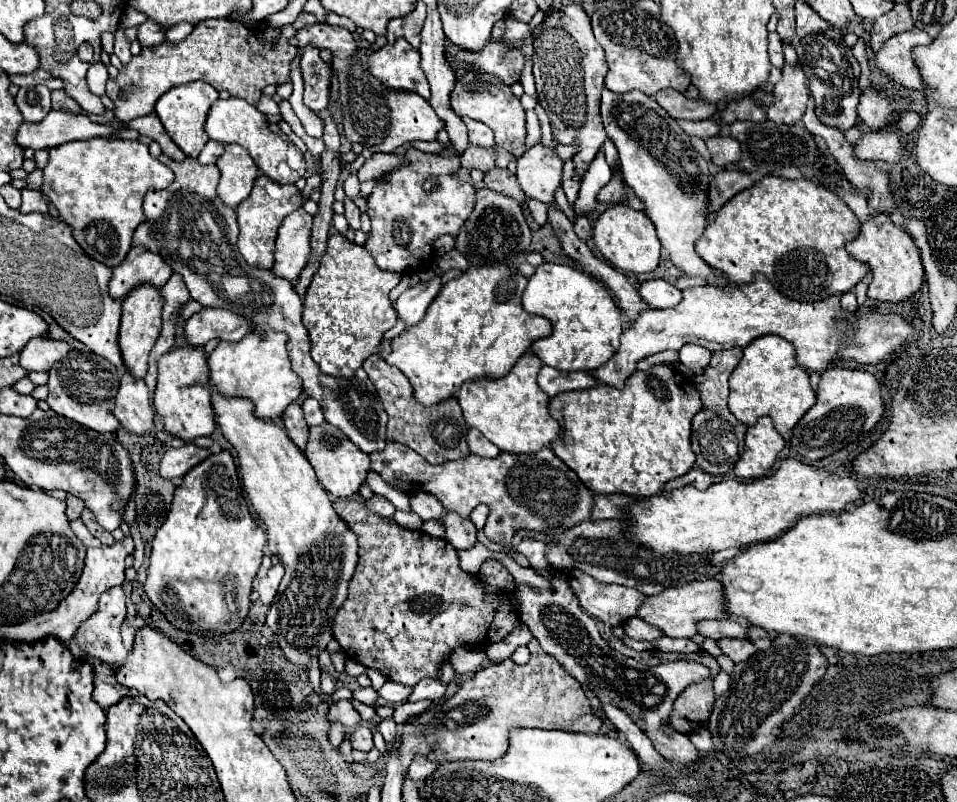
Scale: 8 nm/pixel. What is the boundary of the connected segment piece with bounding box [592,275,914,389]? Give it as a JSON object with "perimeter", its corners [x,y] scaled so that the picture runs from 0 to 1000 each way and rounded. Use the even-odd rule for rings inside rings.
{"perimeter":[[[794,343],[784,355],[771,358],[721,358],[715,360],[715,373],[704,385],[677,385],[673,388],[654,415],[650,415],[648,435],[642,445],[619,463],[619,468],[639,483],[650,483],[654,470],[665,463],[665,453],[677,443],[704,435],[708,438],[717,428],[740,433],[742,438],[780,433],[796,418],[815,418],[832,433],[832,448],[844,465],[859,465],[871,450],[890,448],[897,455],[915,455],[928,448],[940,430],[947,428],[947,418],[953,418],[953,398],[943,393],[922,390],[888,390],[878,380],[876,368],[865,373],[842,378],[830,375],[811,363],[811,358]]]}

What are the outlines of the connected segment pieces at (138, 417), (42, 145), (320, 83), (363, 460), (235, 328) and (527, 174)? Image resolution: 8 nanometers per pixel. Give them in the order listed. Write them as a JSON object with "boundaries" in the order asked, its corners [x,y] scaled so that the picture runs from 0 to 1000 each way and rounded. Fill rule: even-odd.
{"boundaries":[[[[134,465],[125,475],[121,493],[121,522],[140,542],[155,542],[161,535],[161,510],[157,502],[157,488],[150,475],[138,473]]],[[[52,138],[42,153],[23,153],[17,166],[17,178],[23,186],[54,186],[69,176],[115,171],[119,158],[123,158],[123,151],[119,151],[119,156],[102,156],[88,141],[75,143],[69,138]]],[[[320,56],[316,61],[313,84],[318,103],[318,130],[329,140],[341,136],[348,90],[346,82],[334,74],[332,59]]],[[[339,525],[332,532],[324,532],[324,545],[322,545],[322,555],[320,555],[320,572],[328,582],[334,605],[345,617],[349,617],[353,622],[362,622],[362,620],[372,617],[385,592],[385,585],[387,585],[387,570],[382,565],[378,565],[353,532],[345,530],[343,525]]],[[[211,385],[192,405],[192,423],[199,430],[215,430],[219,423],[251,425],[261,415],[261,403],[236,385]]],[[[562,178],[541,198],[539,221],[550,246],[579,253],[579,238],[587,223],[587,201],[581,196],[579,186],[571,186]]]]}

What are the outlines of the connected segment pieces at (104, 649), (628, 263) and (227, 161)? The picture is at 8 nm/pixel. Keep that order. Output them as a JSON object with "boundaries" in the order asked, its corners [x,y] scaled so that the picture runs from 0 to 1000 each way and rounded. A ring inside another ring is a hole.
{"boundaries":[[[[119,732],[111,739],[107,739],[104,749],[102,749],[102,759],[98,767],[94,767],[94,772],[90,772],[82,784],[79,784],[79,802],[82,807],[92,817],[92,819],[100,819],[109,827],[113,827],[117,834],[123,834],[132,827],[134,812],[127,804],[127,794],[125,794],[125,779],[132,769],[132,754],[130,754],[130,734],[127,732]]],[[[639,256],[635,258],[623,276],[619,288],[621,303],[625,313],[646,335],[660,340],[677,340],[690,328],[690,300],[685,296],[683,281],[671,263],[662,263],[656,256]]],[[[236,181],[234,193],[228,198],[230,211],[230,228],[228,228],[228,246],[234,256],[247,258],[253,253],[270,221],[270,208],[265,206],[259,188],[251,181]]]]}

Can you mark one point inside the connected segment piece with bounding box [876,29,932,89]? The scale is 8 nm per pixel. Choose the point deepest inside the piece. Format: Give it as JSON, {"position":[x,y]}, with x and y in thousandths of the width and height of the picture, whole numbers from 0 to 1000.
{"position":[935,72]}

